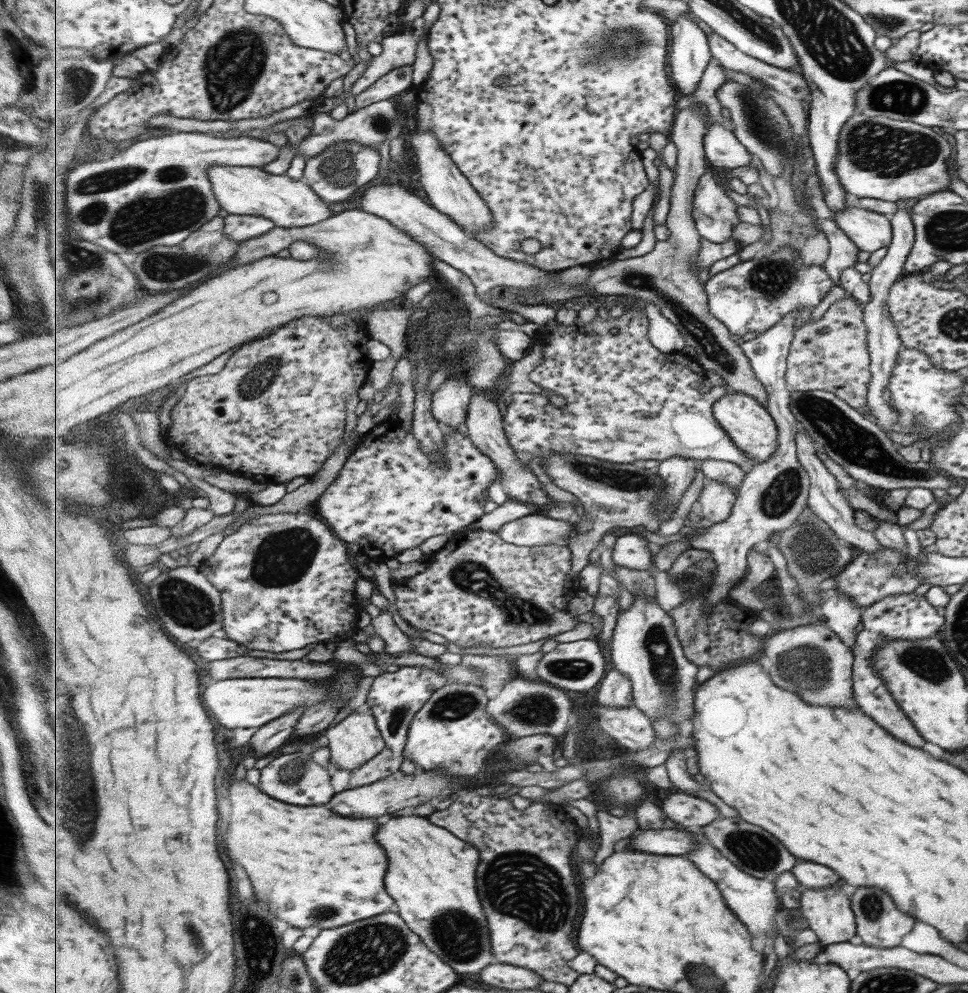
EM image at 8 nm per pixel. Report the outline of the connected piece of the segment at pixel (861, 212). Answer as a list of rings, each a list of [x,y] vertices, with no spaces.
[[[848,206],[833,214],[835,224],[858,250],[871,253],[889,244],[892,235],[889,216],[865,210],[864,207]]]

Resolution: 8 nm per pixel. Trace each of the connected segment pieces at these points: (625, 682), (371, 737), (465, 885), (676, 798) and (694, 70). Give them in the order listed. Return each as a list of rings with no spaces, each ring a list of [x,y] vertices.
[[[613,668],[602,680],[596,694],[596,702],[611,708],[632,706],[634,702],[633,683],[624,672]]]
[[[369,706],[352,711],[342,721],[329,727],[324,736],[328,738],[330,748],[329,762],[332,770],[350,770],[353,772],[375,758],[386,747],[384,735],[381,734],[380,727],[376,723],[376,716]]]
[[[393,816],[377,832],[377,840],[389,854],[389,874],[385,886],[399,906],[399,914],[409,928],[419,934],[425,945],[461,974],[479,974],[486,966],[497,964],[491,933],[477,888],[477,870],[481,864],[480,850],[457,838],[444,827],[436,826],[423,816]]]
[[[673,793],[664,800],[661,808],[669,819],[688,829],[703,828],[721,818],[715,804],[690,793]]]
[[[682,14],[671,25],[669,66],[672,82],[681,95],[689,96],[701,84],[711,58],[714,58],[708,36],[693,19]]]

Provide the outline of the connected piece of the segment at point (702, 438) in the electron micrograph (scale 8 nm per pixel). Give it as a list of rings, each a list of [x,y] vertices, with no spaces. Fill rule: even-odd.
[[[644,304],[629,306],[619,318],[597,317],[588,324],[577,319],[573,325],[554,321],[539,330],[539,334],[533,338],[533,344],[543,345],[543,362],[529,373],[529,379],[543,390],[539,394],[513,394],[504,416],[504,429],[509,442],[525,468],[535,458],[542,464],[555,451],[579,454],[581,458],[601,458],[617,464],[641,465],[646,460],[663,462],[680,457],[697,462],[715,460],[733,462],[746,468],[752,466],[751,459],[733,442],[713,412],[714,404],[721,401],[729,390],[715,386],[703,392],[701,388],[705,384],[706,370],[695,357],[690,358],[679,351],[673,354],[657,349],[649,339],[649,330],[650,321]],[[611,328],[617,328],[619,332],[613,335]],[[546,390],[565,398],[567,405],[563,408],[553,406],[547,394],[544,394]]]

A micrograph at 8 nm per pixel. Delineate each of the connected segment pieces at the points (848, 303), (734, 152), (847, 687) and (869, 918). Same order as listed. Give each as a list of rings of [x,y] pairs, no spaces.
[[[849,296],[832,304],[815,322],[803,319],[788,357],[788,388],[795,392],[825,390],[851,408],[857,410],[865,406],[872,378],[867,337],[868,330],[861,322],[859,304]]]
[[[711,122],[709,132],[705,134],[706,157],[712,166],[736,169],[752,166],[753,158],[745,145],[725,126]]]
[[[815,622],[770,632],[765,636],[760,659],[777,686],[800,694],[809,704],[859,709],[852,700],[852,652],[823,624]]]
[[[857,886],[850,899],[852,913],[855,915],[856,935],[863,945],[871,947],[895,947],[901,938],[911,930],[913,918],[901,914],[891,898],[876,886]]]

